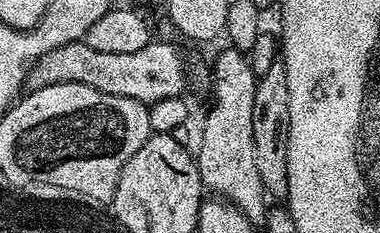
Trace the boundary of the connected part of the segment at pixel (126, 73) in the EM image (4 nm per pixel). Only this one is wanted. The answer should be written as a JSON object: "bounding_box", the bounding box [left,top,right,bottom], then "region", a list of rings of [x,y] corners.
{"bounding_box":[26,39,188,106],"region":[[[157,39],[155,42],[142,46],[142,50],[134,50],[134,54],[109,54],[103,50],[94,50],[94,46],[83,42],[58,46],[50,50],[50,54],[42,54],[34,67],[29,71],[26,81],[29,89],[45,88],[55,84],[81,84],[98,90],[101,94],[114,94],[118,98],[134,98],[141,104],[150,106],[162,98],[184,96],[184,87],[188,84],[188,72],[184,69],[184,56],[172,44]]]}

